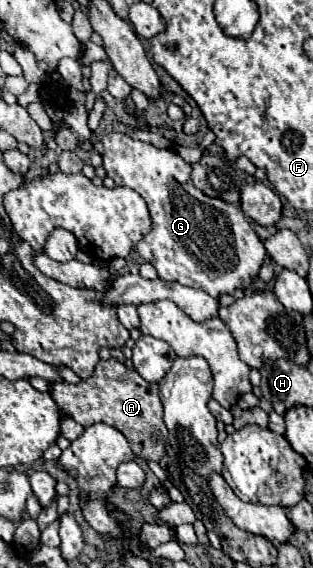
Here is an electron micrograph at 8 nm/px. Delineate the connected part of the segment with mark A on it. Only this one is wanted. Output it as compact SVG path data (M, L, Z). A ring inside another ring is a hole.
M113 358L101 360L93 376L81 380L81 384L69 384L69 382L51 384L51 396L57 402L57 406L73 420L77 420L81 426L89 426L95 422L109 424L127 438L135 456L159 462L161 456L165 454L167 434L155 434L155 418L163 420L163 406L157 392L159 392L157 384L141 380L137 372L129 370L125 364L119 364Z

